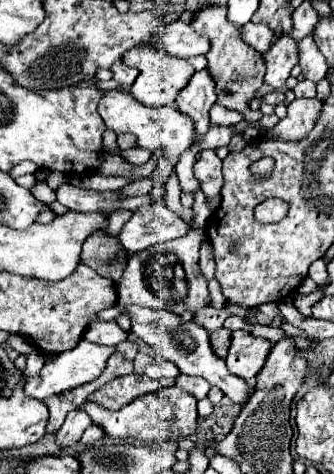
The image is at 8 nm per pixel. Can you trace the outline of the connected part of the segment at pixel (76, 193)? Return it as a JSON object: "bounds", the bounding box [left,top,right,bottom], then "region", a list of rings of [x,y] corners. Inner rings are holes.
{"bounds":[56,183,154,211],"region":[[[64,183],[56,191],[57,200],[72,209],[72,211],[116,211],[116,209],[130,209],[136,211],[140,205],[154,203],[150,195],[130,197],[124,201],[118,201],[116,193],[98,193],[74,187],[70,183]]]}

